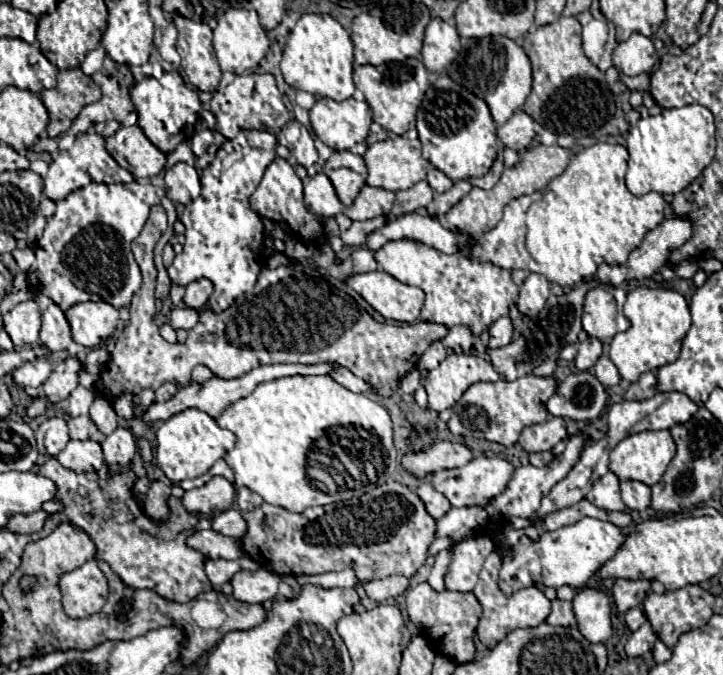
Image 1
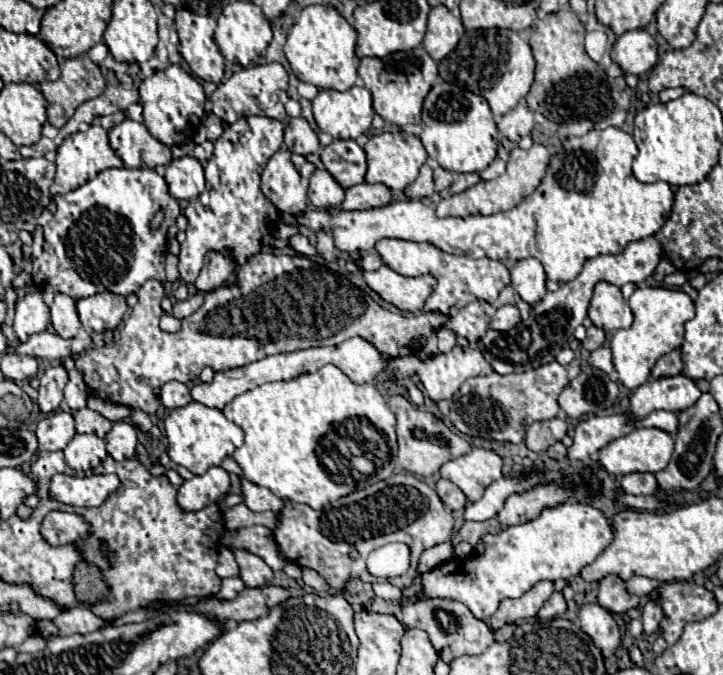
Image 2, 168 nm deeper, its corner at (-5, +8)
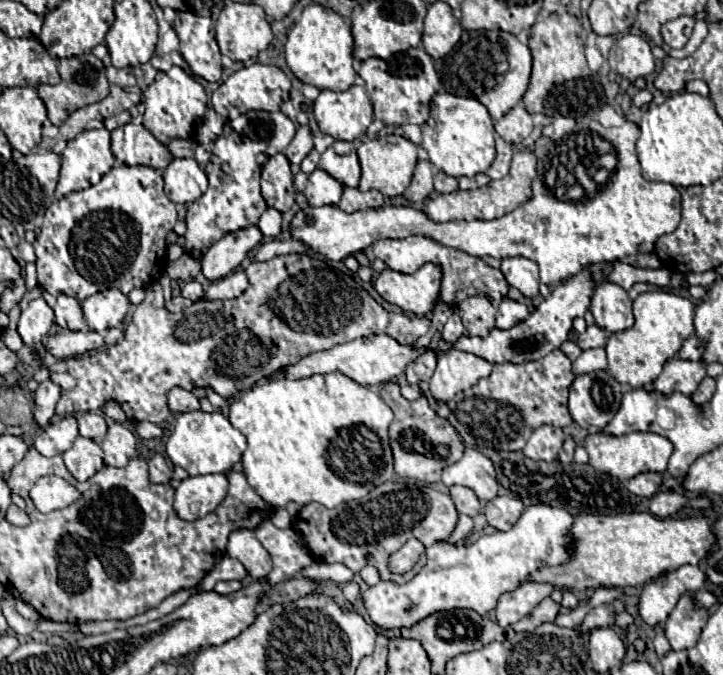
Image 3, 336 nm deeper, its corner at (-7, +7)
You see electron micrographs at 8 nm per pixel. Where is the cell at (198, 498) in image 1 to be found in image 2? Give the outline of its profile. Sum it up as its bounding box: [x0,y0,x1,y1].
[177,467,229,511]

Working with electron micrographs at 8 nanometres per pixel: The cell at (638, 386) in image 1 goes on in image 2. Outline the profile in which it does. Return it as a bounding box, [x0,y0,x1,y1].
[651,349,683,377]

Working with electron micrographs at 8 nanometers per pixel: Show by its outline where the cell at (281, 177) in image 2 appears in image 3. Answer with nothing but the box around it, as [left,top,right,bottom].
[261,154,295,212]

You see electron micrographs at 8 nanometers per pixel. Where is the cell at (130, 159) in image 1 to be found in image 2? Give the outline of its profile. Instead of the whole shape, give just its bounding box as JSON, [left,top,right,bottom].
[109,119,173,169]

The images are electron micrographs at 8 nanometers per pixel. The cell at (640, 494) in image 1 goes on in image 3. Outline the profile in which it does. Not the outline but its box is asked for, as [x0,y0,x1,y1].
[627,472,663,496]

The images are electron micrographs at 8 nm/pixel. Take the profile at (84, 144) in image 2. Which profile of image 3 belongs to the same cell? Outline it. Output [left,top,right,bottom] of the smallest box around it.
[55,128,115,198]

